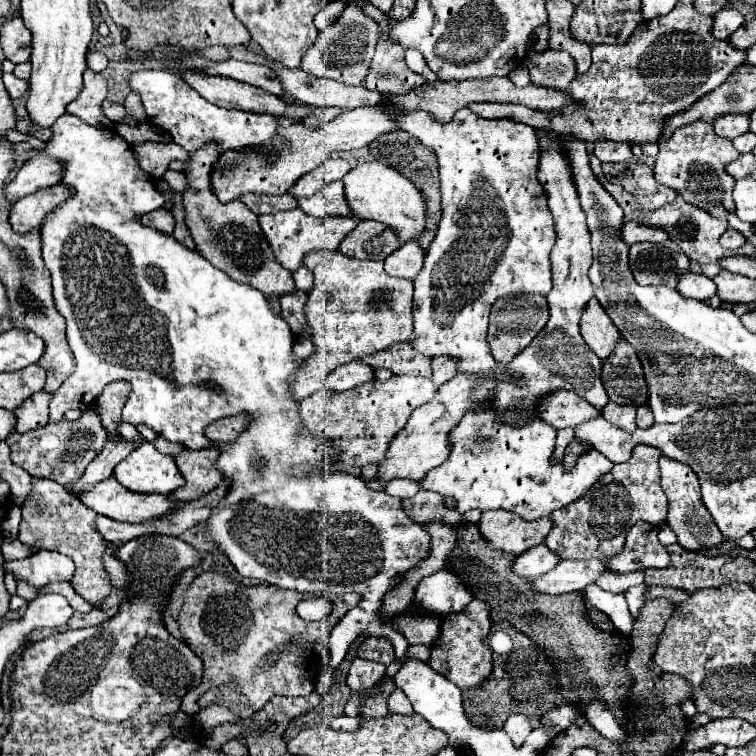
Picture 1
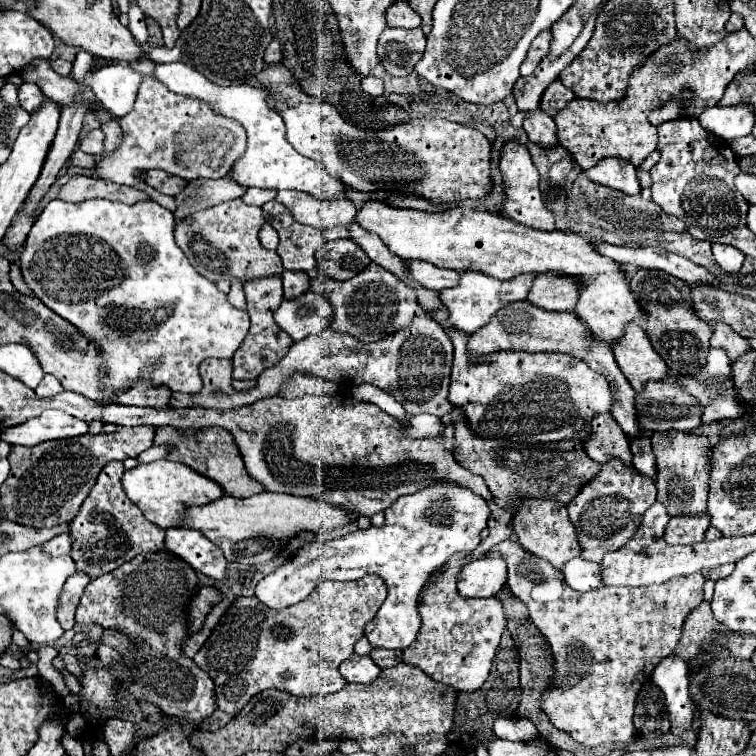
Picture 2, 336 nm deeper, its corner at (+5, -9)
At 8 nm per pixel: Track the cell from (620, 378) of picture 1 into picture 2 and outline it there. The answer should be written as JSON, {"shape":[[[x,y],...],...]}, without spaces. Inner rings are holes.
{"shape":[[[649,381],[645,391],[637,395],[635,399],[637,417],[643,429],[651,431],[669,431],[669,429],[681,429],[681,431],[693,431],[701,425],[701,407],[697,399],[693,399],[679,383],[675,381]]]}

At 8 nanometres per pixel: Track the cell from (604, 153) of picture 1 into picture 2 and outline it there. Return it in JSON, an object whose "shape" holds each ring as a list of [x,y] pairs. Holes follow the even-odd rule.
{"shape":[[[615,157],[603,159],[595,167],[587,169],[585,173],[593,183],[623,191],[627,195],[639,195],[641,193],[641,185],[635,177],[635,167],[625,159],[615,159]]]}

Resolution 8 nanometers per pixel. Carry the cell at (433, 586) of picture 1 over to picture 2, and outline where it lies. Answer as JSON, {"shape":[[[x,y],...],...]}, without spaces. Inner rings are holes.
{"shape":[[[475,559],[463,567],[457,589],[463,597],[493,597],[507,581],[507,563],[503,559]]]}

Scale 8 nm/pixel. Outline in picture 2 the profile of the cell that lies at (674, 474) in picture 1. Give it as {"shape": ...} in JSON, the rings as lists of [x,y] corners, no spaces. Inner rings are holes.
{"shape":[[[655,431],[651,443],[657,457],[657,501],[667,507],[669,515],[705,515],[709,491],[709,455],[713,447],[709,437],[695,431]]]}

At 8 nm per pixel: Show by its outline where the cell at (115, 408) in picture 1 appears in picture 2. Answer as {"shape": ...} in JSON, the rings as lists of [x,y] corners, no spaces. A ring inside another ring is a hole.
{"shape":[[[123,463],[105,465],[89,497],[85,499],[81,511],[71,521],[69,527],[69,535],[73,539],[69,555],[75,561],[75,569],[87,573],[91,579],[111,573],[117,565],[123,565],[125,561],[133,559],[139,553],[163,549],[165,531],[147,521],[139,511],[139,507],[125,495],[121,485],[123,473],[125,473]]]}

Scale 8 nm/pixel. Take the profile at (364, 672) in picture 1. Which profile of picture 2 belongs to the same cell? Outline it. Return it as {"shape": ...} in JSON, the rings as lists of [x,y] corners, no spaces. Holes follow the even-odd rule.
{"shape":[[[353,653],[349,659],[341,663],[341,675],[347,679],[347,683],[371,683],[377,679],[381,669],[373,663],[371,657],[361,657]]]}

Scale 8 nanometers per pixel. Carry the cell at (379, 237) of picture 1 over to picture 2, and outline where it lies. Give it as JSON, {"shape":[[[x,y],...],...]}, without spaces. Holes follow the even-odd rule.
{"shape":[[[335,239],[323,243],[315,253],[317,267],[335,281],[345,281],[361,273],[371,261],[365,251],[351,239]]]}

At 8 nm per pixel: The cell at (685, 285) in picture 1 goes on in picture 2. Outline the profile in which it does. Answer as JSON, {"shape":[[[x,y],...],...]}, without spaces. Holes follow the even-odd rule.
{"shape":[[[715,323],[715,331],[713,331],[713,337],[711,337],[711,347],[721,347],[729,355],[731,363],[735,363],[741,355],[745,355],[747,351],[753,349],[747,339],[739,337],[725,323]]]}

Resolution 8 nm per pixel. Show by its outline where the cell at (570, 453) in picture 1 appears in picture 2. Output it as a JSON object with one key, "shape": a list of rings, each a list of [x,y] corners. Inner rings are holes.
{"shape":[[[529,499],[523,501],[521,509],[511,521],[517,541],[525,551],[531,555],[537,555],[541,559],[547,559],[553,567],[563,567],[569,559],[581,555],[581,545],[577,543],[577,531],[573,523],[569,521],[567,507],[557,501],[545,501],[545,499]]]}

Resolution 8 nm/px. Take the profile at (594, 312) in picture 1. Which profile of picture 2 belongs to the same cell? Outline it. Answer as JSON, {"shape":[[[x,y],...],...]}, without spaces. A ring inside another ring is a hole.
{"shape":[[[637,323],[625,327],[625,335],[615,343],[613,353],[617,365],[637,393],[645,389],[647,381],[661,381],[669,375],[665,361],[655,353],[647,333]]]}

